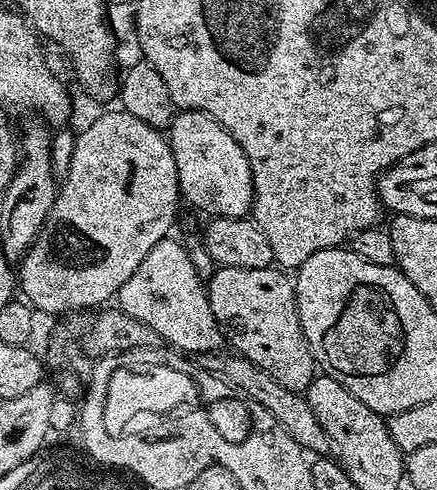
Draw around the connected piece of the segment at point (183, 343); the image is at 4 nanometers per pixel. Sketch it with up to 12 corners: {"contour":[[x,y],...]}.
{"contour":[[175,237],[122,285],[118,307],[181,353],[225,346],[205,280]]}

